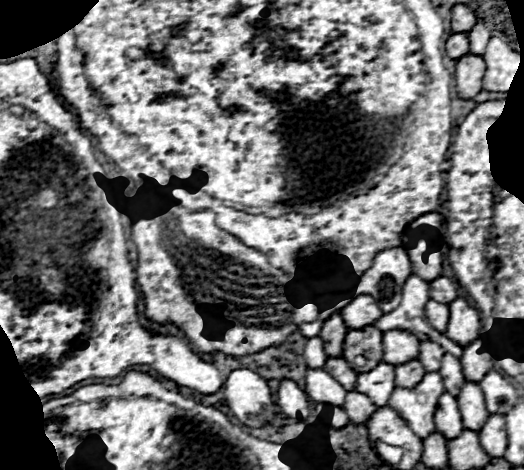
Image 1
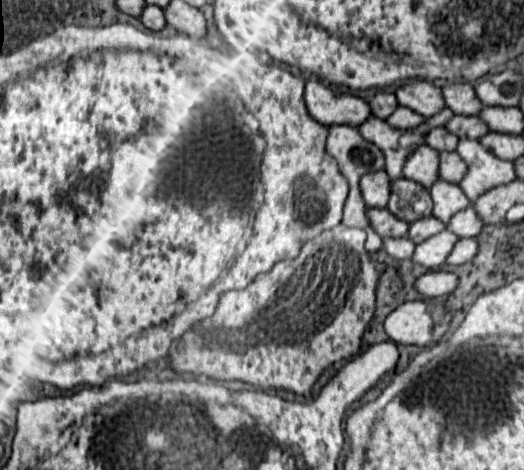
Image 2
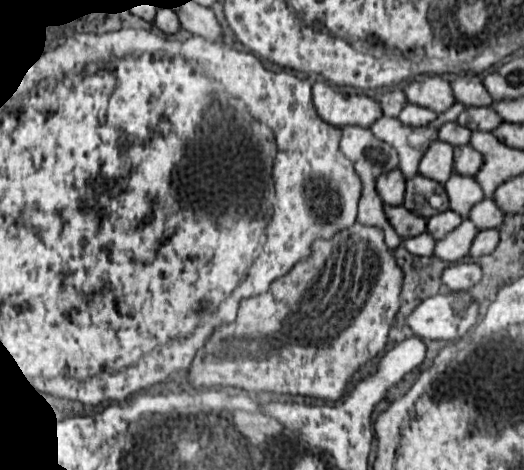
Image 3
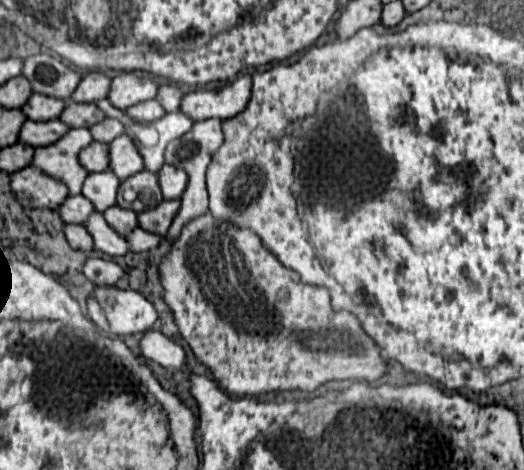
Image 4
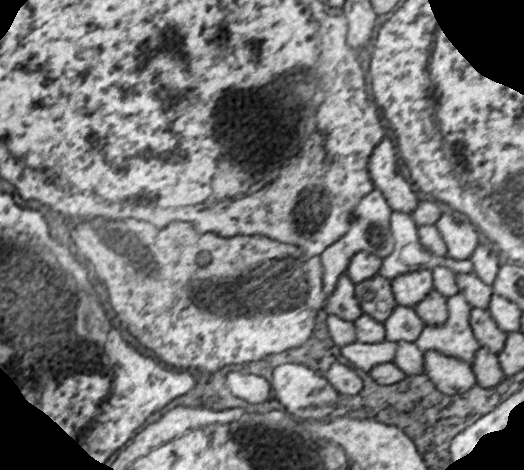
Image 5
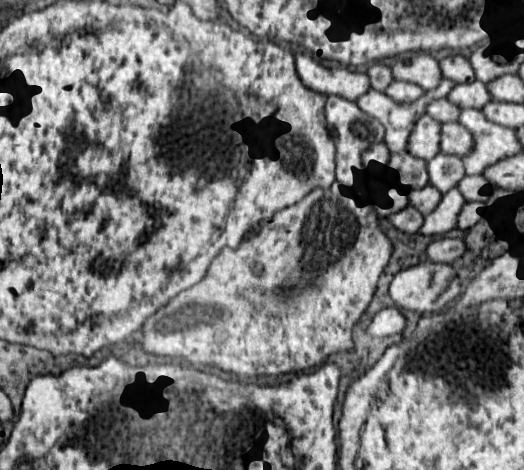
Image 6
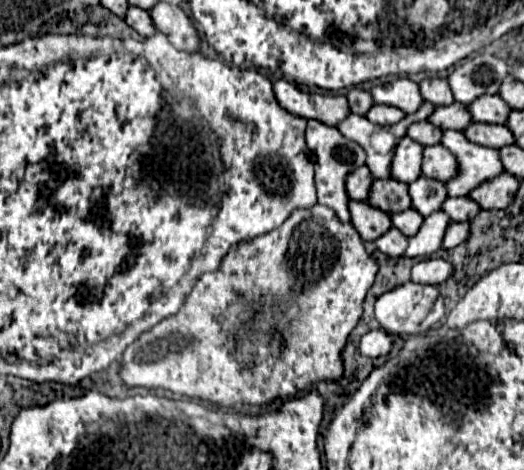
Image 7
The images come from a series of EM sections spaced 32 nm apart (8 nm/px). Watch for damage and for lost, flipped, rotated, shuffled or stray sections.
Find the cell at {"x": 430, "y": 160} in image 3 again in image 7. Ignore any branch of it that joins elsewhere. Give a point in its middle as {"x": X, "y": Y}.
{"x": 406, "y": 164}

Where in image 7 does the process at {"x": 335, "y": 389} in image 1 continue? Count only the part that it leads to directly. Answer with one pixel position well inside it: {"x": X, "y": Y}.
{"x": 429, "y": 240}

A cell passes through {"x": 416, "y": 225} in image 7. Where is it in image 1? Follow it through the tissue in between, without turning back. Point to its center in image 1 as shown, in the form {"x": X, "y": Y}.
{"x": 339, "y": 369}

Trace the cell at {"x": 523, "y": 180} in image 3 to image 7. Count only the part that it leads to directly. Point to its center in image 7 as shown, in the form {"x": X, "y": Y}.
{"x": 495, "y": 194}

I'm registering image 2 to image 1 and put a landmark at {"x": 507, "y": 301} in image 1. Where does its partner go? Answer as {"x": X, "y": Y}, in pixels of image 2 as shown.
{"x": 414, "y": 47}

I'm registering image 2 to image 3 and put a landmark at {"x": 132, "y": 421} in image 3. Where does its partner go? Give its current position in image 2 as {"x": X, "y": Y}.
{"x": 103, "y": 405}

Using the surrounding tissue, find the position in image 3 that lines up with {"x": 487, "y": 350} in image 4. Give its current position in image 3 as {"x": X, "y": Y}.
{"x": 81, "y": 361}

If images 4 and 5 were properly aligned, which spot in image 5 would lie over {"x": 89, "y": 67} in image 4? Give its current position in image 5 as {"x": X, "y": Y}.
{"x": 502, "y": 249}

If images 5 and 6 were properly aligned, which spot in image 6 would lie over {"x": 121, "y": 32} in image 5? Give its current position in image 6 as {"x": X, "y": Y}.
{"x": 37, "y": 172}

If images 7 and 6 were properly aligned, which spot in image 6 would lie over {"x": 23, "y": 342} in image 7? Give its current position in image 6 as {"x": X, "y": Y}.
{"x": 39, "y": 311}

